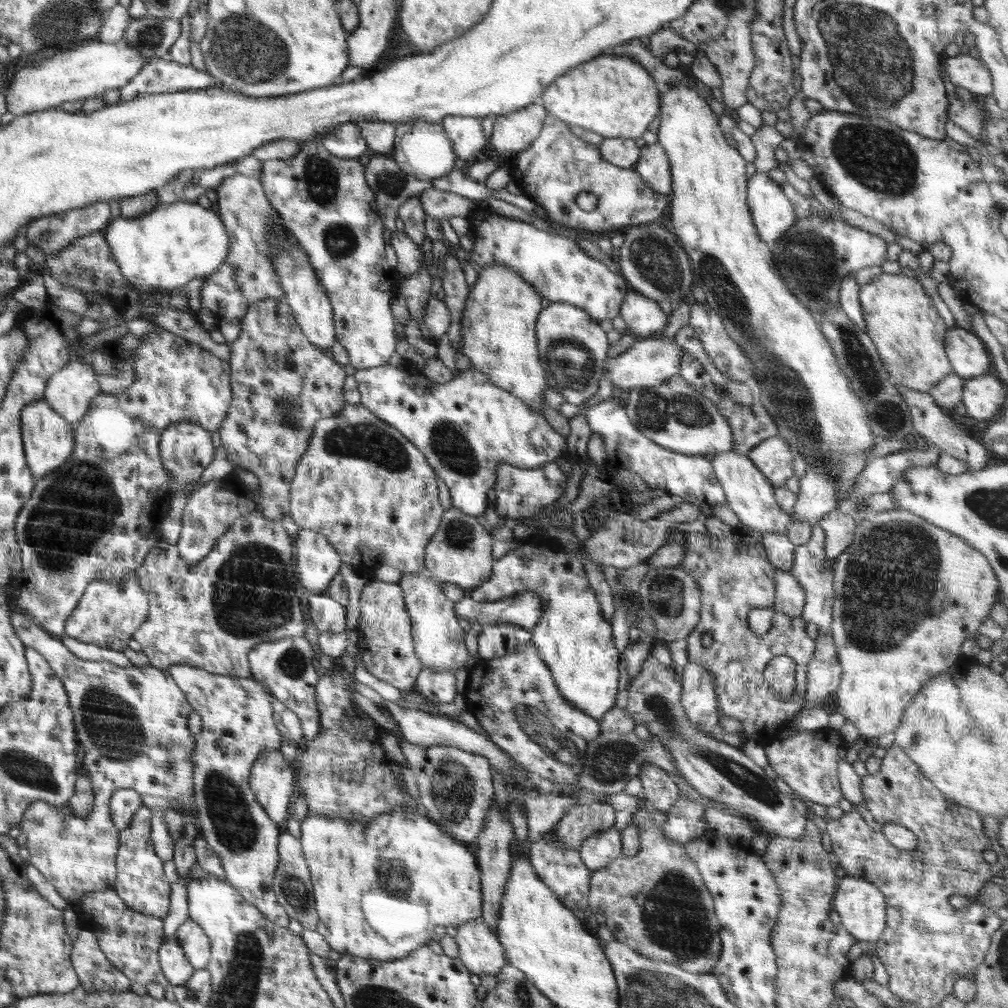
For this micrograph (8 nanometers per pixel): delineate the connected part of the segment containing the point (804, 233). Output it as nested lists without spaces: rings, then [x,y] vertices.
[[[819,213],[797,219],[771,247],[772,264],[780,278],[818,322],[826,308],[841,306],[839,292],[844,276],[888,260],[888,243],[883,238],[839,218],[822,218]]]

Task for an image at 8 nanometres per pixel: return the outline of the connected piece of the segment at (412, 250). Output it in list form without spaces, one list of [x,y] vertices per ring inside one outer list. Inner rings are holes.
[[[396,230],[387,237],[387,241],[394,248],[397,256],[398,266],[394,272],[401,278],[418,273],[420,263],[422,263],[421,246],[410,240],[405,231]]]

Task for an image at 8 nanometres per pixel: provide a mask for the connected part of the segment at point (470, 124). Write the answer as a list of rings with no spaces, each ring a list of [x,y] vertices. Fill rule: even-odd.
[[[446,115],[441,125],[452,141],[457,158],[471,163],[485,153],[486,136],[480,119],[473,116]]]

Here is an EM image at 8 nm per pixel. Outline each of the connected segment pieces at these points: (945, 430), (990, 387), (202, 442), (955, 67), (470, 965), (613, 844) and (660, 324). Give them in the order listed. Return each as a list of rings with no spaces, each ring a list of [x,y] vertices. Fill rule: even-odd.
[[[896,384],[895,388],[908,406],[913,422],[913,431],[927,440],[931,447],[937,449],[940,454],[946,453],[962,459],[964,463],[968,463],[968,470],[966,471],[982,469],[993,461],[993,456],[989,449],[979,440],[974,440],[972,436],[969,436],[960,424],[956,424],[952,420],[950,414],[944,414],[942,412],[944,409],[937,405],[929,393],[913,390],[902,384]]]
[[[994,372],[965,380],[961,402],[976,420],[992,420],[1002,413],[1006,388]]]
[[[195,423],[173,424],[160,436],[160,458],[170,474],[170,494],[165,494],[164,502],[170,503],[184,486],[195,487],[200,482],[200,475],[215,458],[215,450],[211,434]]]
[[[960,54],[944,59],[944,81],[950,80],[954,86],[966,88],[974,96],[991,94],[993,89],[990,70],[984,66],[981,58],[975,58],[969,54]]]
[[[481,917],[468,920],[456,932],[458,957],[471,974],[496,976],[508,964],[499,937]]]
[[[612,825],[600,833],[594,833],[582,840],[578,852],[585,866],[593,874],[621,856],[621,831]]]
[[[638,292],[627,293],[619,315],[629,326],[627,332],[638,338],[658,335],[669,320],[658,301]]]

